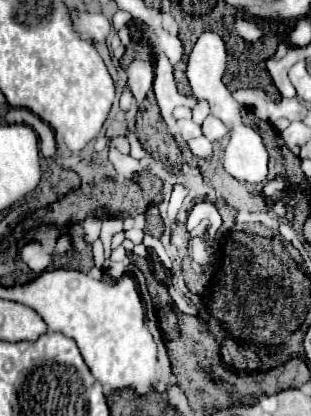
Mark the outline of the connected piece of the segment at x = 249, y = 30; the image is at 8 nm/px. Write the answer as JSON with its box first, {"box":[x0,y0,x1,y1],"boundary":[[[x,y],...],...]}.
{"box":[236,18,264,42],"boundary":[[[238,18],[238,20],[236,20],[236,32],[238,32],[244,40],[248,40],[248,42],[256,42],[256,40],[264,34],[264,30],[262,30],[256,22],[244,20],[244,18]]]}

